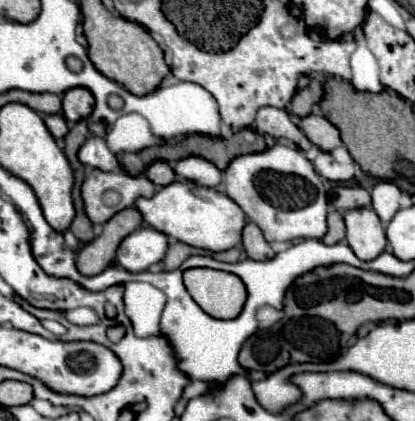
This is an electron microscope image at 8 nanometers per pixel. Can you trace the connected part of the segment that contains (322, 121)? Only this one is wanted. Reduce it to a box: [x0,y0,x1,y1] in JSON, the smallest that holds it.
[301,116,343,152]

